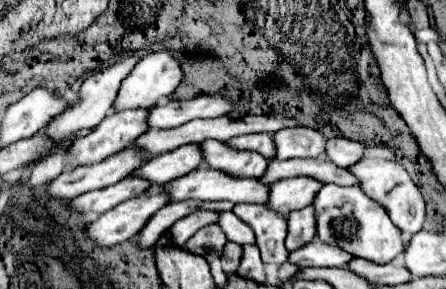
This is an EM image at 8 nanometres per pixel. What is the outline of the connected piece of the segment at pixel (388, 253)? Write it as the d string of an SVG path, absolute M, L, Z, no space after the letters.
M323 185L321 191L315 195L313 209L317 221L317 239L323 243L339 245L339 249L351 253L353 257L361 257L383 265L393 261L405 249L401 241L401 231L391 223L387 211L379 203L369 199L357 185Z

